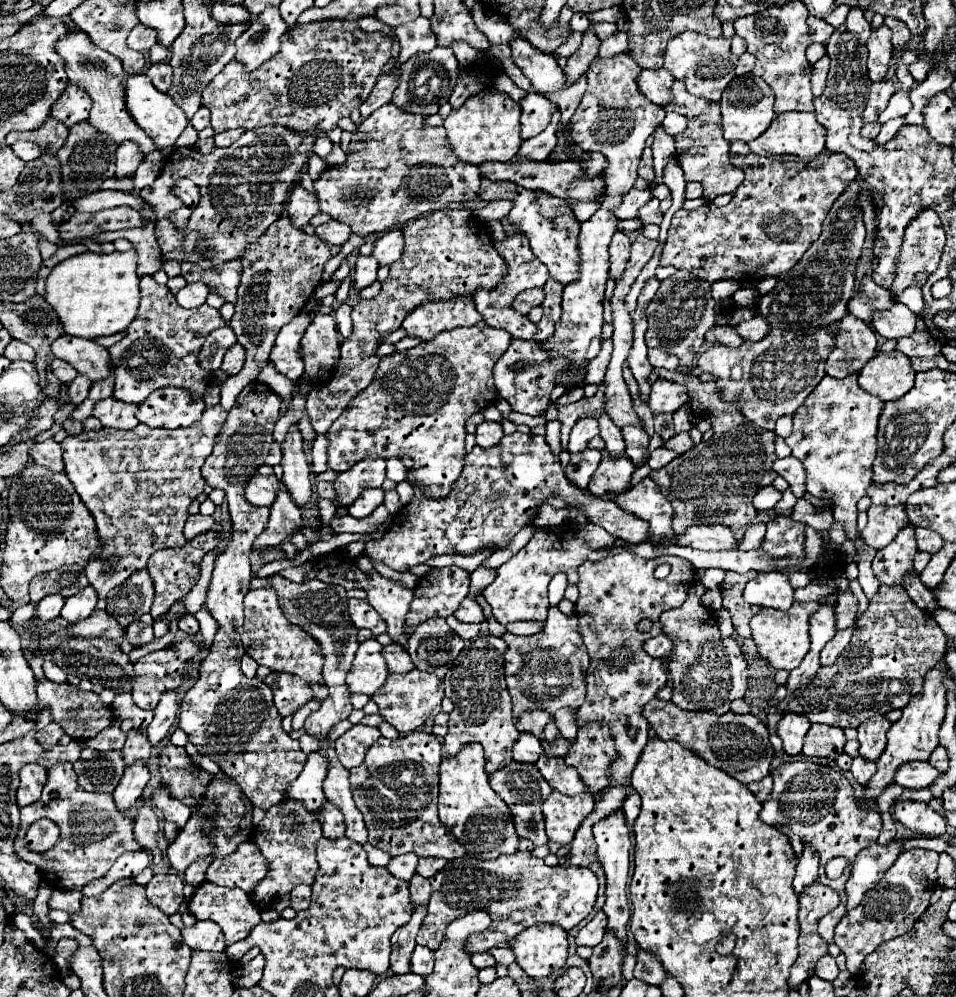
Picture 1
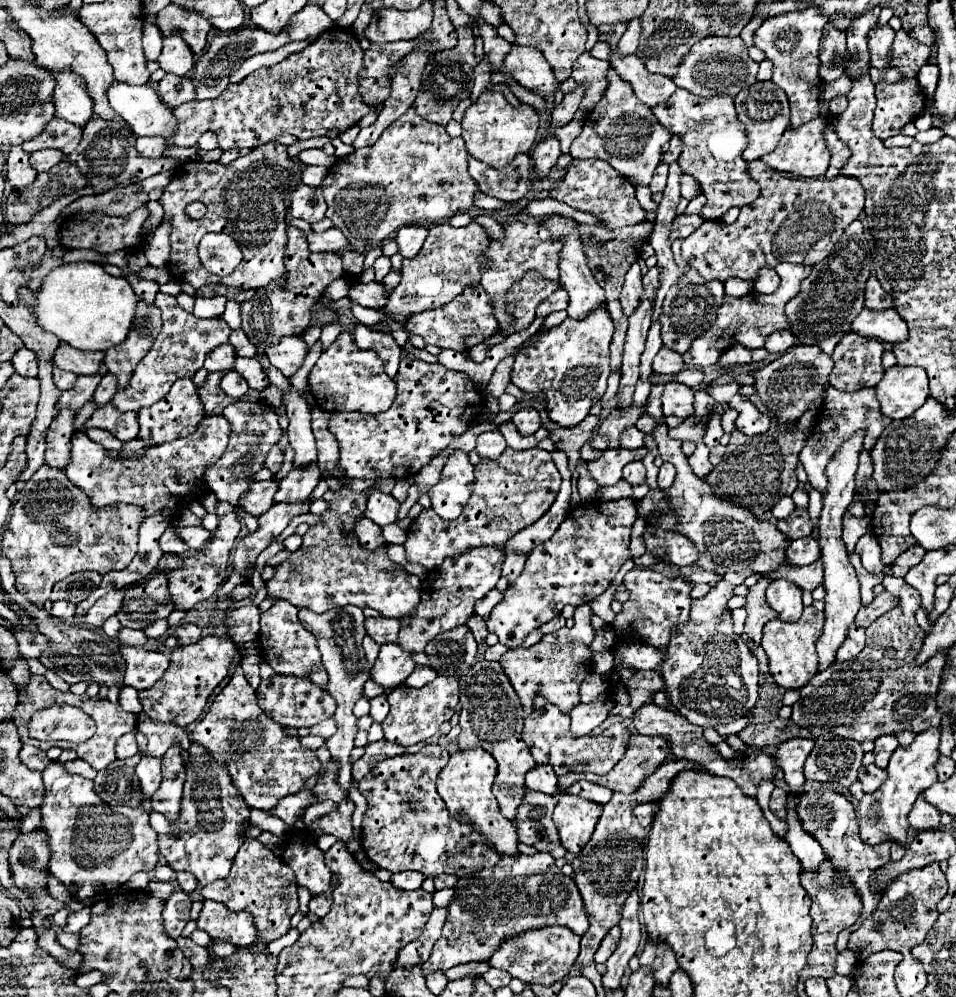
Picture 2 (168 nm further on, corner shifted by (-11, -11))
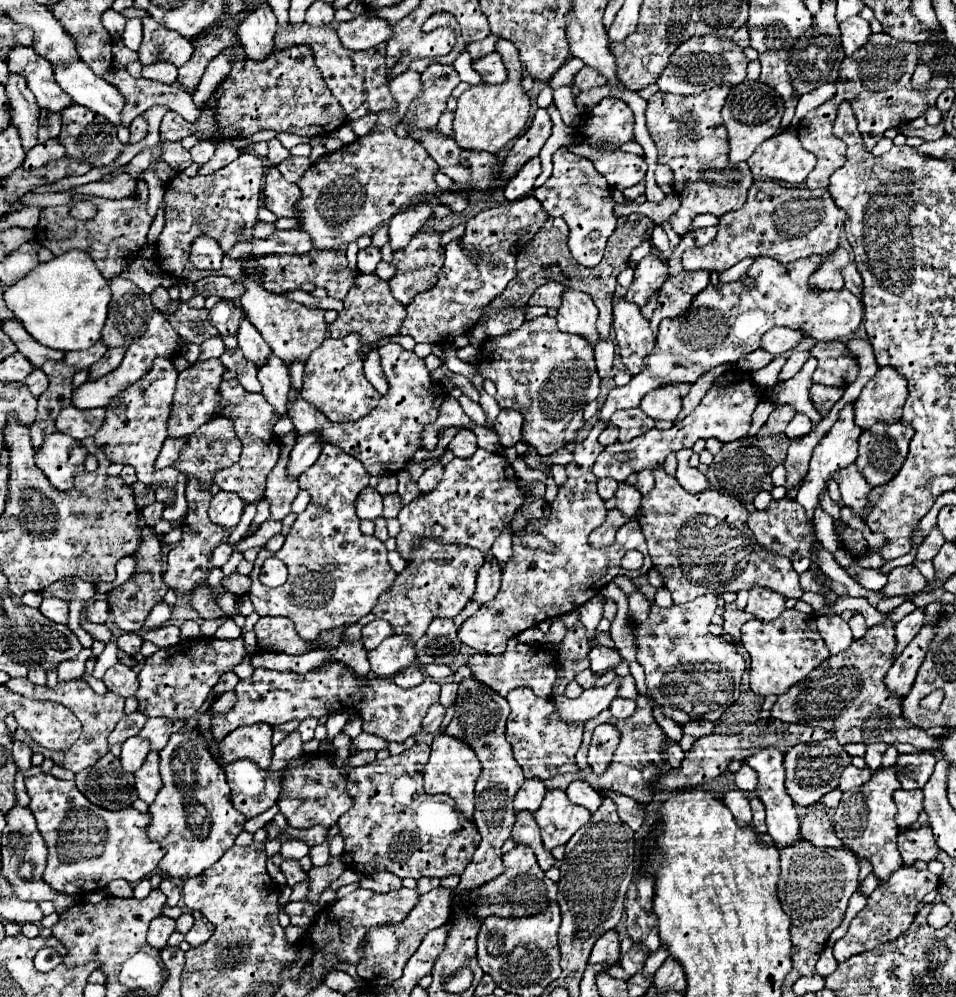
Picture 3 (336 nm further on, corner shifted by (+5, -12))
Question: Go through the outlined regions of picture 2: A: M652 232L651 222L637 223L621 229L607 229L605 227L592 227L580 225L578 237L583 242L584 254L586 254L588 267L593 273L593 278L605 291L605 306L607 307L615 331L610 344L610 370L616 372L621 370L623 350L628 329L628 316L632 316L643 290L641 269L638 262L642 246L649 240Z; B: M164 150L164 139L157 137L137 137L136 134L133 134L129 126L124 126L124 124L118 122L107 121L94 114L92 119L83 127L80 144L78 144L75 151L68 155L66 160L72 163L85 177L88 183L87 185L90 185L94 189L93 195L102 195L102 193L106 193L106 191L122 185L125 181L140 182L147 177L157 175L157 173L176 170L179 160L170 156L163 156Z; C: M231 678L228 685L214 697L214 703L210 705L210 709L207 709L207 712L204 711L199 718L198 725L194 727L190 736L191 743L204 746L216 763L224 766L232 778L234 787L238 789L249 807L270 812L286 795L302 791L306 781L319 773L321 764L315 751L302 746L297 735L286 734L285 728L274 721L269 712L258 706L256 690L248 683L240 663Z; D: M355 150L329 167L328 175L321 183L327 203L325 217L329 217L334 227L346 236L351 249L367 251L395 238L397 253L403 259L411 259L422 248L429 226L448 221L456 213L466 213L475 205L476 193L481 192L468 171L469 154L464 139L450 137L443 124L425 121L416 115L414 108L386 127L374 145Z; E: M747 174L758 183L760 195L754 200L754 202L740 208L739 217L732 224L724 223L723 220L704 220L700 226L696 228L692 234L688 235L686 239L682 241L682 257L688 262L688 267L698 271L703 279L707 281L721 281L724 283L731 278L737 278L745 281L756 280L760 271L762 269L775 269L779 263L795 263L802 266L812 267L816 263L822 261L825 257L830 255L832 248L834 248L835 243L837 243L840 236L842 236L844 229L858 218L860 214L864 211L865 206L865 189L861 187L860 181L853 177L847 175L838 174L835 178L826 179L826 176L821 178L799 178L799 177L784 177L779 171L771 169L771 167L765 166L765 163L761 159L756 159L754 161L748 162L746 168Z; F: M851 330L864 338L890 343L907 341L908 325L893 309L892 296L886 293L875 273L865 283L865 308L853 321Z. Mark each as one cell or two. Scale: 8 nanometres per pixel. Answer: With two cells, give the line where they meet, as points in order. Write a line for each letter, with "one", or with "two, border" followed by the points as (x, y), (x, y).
A: two, border (637, 260), (625, 272), (619, 288), (618, 300), (621, 310), (627, 316)
B: two, border (137, 137), (134, 145), (142, 156), (154, 159), (162, 156)
C: one
D: two, border (427, 227), (424, 225), (402, 226), (394, 235), (395, 237)
E: one
F: two, border (865, 308), (871, 310), (892, 309)

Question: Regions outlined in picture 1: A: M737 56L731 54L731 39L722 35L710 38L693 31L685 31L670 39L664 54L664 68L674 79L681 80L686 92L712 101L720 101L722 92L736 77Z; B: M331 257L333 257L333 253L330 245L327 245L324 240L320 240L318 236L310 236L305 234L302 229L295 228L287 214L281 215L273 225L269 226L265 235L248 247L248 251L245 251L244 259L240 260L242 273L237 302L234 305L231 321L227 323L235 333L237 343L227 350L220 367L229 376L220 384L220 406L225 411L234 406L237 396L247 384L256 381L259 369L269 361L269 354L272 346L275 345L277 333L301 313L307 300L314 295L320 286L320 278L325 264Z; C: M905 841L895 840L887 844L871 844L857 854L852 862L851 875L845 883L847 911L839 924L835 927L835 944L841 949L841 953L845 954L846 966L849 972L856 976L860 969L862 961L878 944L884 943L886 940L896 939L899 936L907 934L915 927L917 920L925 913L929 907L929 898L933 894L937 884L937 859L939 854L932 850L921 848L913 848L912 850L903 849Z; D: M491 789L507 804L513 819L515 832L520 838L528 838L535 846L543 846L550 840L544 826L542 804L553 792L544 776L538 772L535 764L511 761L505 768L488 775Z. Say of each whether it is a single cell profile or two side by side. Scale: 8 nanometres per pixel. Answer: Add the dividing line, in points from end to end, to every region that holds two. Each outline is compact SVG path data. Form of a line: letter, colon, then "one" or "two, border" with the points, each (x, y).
A: one
B: two, border (237, 343), (239, 342), (244, 349), (243, 367), (240, 371), (229, 377)
C: two, border (903, 851), (857, 905), (847, 911)
D: one

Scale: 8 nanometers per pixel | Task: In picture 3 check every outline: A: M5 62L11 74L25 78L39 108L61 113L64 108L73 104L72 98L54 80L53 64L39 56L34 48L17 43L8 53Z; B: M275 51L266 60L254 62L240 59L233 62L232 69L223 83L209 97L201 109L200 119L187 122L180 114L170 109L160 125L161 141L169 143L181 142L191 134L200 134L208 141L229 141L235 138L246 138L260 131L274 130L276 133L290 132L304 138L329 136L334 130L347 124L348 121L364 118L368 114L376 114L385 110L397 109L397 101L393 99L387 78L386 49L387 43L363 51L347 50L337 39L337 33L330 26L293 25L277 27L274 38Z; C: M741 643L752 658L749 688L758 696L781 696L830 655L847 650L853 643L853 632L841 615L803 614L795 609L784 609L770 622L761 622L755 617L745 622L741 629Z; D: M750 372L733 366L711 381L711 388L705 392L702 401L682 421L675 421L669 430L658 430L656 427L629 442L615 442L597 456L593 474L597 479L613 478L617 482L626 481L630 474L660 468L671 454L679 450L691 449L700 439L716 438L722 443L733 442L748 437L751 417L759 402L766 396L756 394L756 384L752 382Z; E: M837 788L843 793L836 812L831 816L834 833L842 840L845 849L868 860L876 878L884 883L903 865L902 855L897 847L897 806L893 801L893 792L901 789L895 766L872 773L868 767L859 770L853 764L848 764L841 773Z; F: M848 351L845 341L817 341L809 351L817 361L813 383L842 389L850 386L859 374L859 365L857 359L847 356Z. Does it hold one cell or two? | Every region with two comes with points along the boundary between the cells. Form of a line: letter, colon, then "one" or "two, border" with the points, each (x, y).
A: one
B: two, border (275, 50), (300, 44), (308, 46), (323, 82), (337, 99), (348, 120)
C: two, border (817, 615), (816, 628), (827, 645), (830, 654)
D: one
E: two, border (873, 773), (867, 782), (843, 792)
F: one

